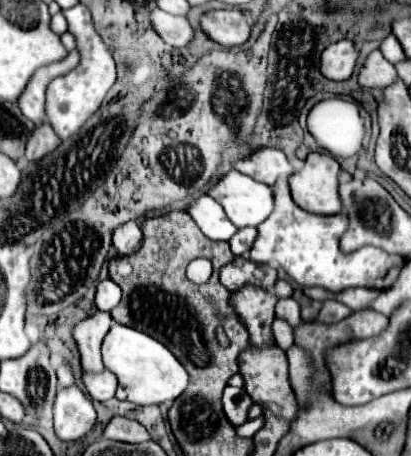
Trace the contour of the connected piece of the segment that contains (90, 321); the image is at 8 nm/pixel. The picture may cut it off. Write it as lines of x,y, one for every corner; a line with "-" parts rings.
95,312
93,316
81,320
73,328
73,340
77,342
77,350
81,356
81,366
87,372
101,372
101,342
111,328
111,314
109,312

